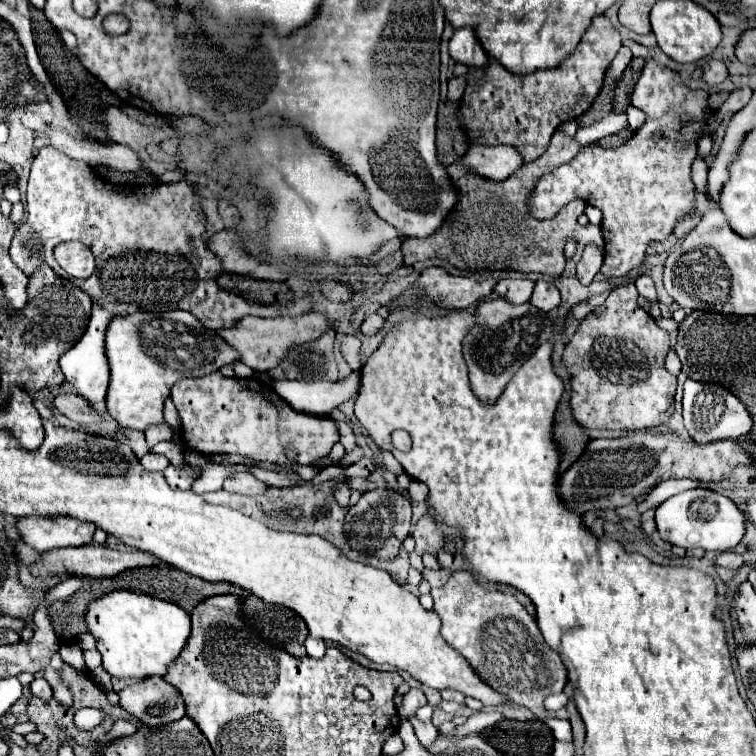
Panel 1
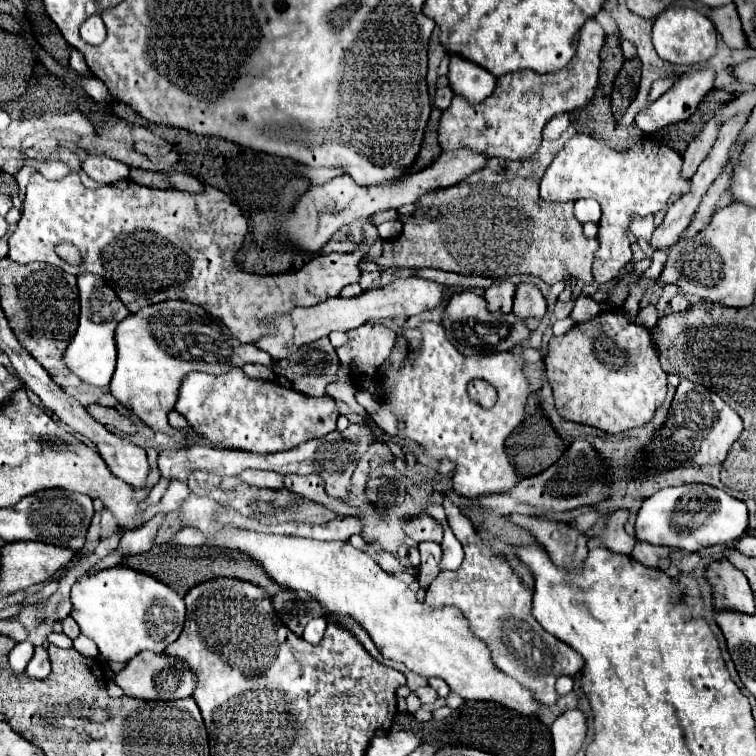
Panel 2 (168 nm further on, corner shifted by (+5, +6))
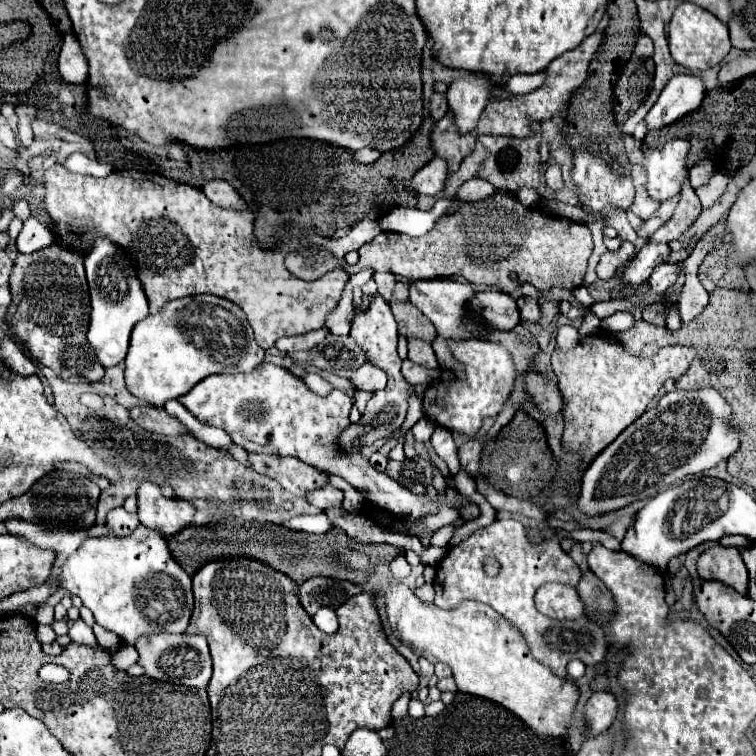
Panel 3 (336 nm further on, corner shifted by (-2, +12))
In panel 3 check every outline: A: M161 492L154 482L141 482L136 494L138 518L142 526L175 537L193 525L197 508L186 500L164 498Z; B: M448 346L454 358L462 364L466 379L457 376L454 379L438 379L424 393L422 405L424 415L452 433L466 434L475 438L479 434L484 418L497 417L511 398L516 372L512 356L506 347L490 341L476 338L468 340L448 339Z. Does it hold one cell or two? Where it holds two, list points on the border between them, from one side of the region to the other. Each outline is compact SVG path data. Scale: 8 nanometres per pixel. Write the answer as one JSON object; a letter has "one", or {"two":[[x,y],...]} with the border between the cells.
{"A":"one","B":"one"}

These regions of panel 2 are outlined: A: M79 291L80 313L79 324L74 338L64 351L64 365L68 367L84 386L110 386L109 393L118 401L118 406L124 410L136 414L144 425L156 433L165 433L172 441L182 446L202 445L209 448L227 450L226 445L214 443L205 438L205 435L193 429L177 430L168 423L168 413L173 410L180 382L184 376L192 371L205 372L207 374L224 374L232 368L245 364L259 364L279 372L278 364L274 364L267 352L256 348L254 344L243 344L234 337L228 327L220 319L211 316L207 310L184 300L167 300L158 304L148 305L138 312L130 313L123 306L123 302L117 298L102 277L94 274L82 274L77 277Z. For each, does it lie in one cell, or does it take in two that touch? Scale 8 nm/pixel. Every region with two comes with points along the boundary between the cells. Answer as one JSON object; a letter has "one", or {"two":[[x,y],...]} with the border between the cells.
{"A":{"two":[[131,313],[128,313],[114,328],[113,338],[116,360],[109,385]]}}

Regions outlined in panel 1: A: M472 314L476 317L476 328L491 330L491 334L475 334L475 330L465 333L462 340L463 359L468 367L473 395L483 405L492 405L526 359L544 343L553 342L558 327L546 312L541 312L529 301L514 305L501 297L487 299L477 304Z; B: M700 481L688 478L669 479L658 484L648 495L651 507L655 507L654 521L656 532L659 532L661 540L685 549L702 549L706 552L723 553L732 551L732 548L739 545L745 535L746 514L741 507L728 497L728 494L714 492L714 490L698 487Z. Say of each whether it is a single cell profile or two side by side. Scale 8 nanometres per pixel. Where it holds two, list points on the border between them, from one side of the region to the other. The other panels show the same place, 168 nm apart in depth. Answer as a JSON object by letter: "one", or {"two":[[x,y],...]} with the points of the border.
{"A":"one","B":{"two":[[698,487],[675,493],[655,507]]}}

